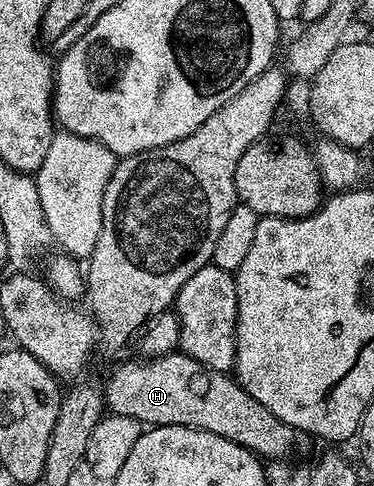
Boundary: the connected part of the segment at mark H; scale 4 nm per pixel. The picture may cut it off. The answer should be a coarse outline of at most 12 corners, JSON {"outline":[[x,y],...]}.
{"outline":[[125,359],[110,414],[211,431],[266,462],[309,449],[229,373]]}

